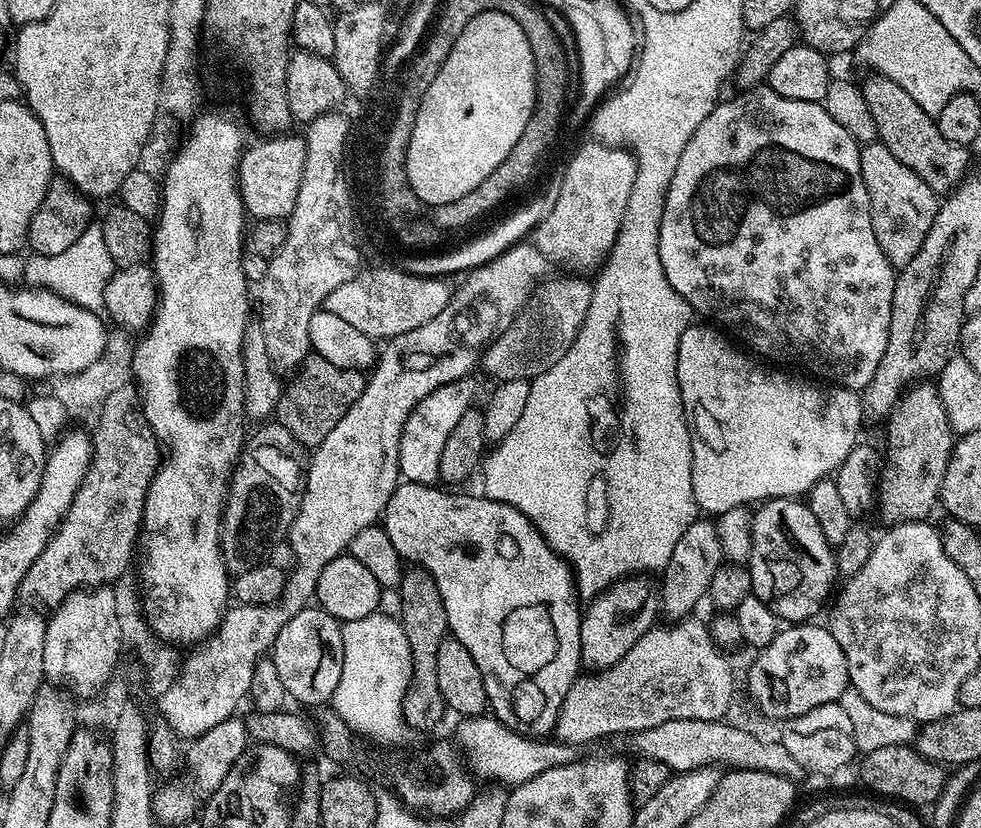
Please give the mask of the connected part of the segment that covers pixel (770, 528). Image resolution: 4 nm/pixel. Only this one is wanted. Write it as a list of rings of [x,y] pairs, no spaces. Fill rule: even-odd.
[[[800,498],[766,500],[752,512],[752,556],[746,567],[752,575],[752,595],[766,602],[773,614],[784,622],[808,622],[816,618],[832,583],[838,580],[834,545],[822,534],[818,518],[810,514],[807,503]]]

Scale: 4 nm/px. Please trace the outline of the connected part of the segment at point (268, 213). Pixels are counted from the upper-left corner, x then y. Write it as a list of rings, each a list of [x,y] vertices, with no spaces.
[[[272,134],[267,138],[260,138],[256,145],[249,147],[240,157],[240,171],[238,183],[240,196],[244,199],[244,209],[249,217],[256,220],[287,221],[294,210],[294,202],[298,202],[298,190],[302,186],[302,172],[306,166],[306,146],[303,135]]]

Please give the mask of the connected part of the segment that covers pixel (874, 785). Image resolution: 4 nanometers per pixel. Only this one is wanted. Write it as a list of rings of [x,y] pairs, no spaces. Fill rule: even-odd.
[[[894,745],[879,747],[878,750],[870,750],[863,754],[860,764],[860,780],[869,788],[869,793],[880,798],[887,798],[901,805],[927,804],[932,806],[937,803],[943,792],[944,784],[947,783],[949,773],[945,765],[928,760],[920,755],[915,747]],[[861,763],[861,764],[860,764]]]

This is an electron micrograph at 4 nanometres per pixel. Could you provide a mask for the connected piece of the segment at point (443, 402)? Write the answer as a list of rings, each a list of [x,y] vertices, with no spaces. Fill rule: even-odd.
[[[463,379],[446,386],[438,386],[438,390],[426,394],[426,398],[422,398],[418,406],[414,406],[410,418],[406,418],[400,439],[400,475],[405,481],[413,484],[436,484],[440,480],[440,463],[442,450],[446,447],[446,438],[450,438],[450,433],[454,431],[454,426],[460,421],[462,414],[466,414],[466,410],[473,407],[475,401],[472,399],[476,396],[476,388],[468,383],[472,382]]]

